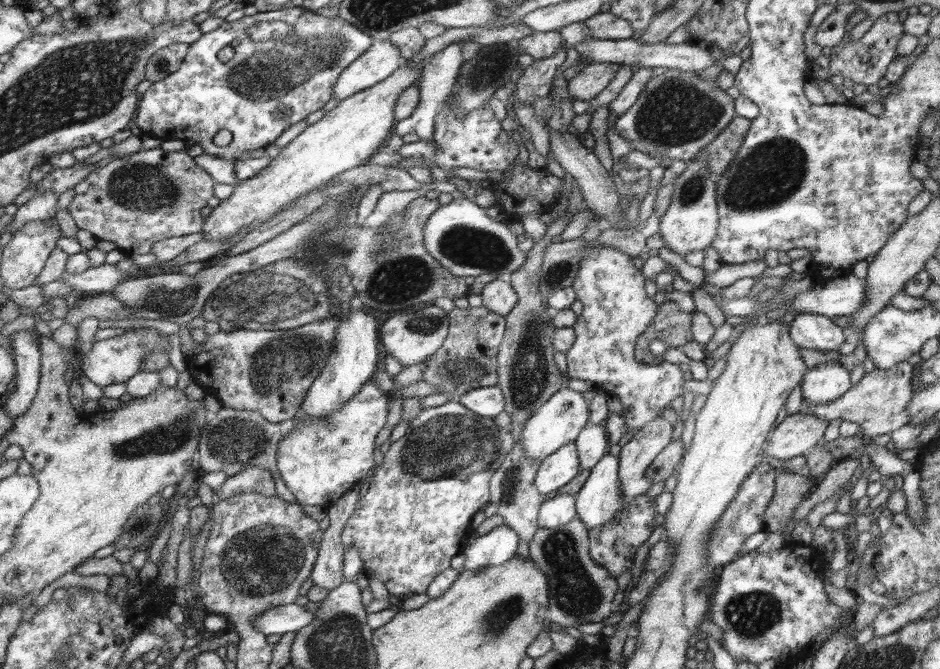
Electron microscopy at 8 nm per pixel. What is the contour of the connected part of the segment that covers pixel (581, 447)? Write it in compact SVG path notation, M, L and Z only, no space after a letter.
M586 425L575 440L581 469L591 469L609 453L609 436L601 425Z

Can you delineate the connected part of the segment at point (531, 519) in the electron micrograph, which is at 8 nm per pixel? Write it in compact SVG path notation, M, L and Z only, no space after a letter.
M518 439L517 444L490 479L490 502L496 503L497 514L504 518L503 524L512 528L522 542L530 542L532 537L540 531L537 516L540 505L545 501L543 494L540 494L535 487L535 476L540 465L540 460L534 460L525 455Z

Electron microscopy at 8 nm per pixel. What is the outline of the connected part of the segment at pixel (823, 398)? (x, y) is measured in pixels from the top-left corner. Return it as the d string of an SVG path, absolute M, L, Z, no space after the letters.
M842 362L808 369L801 382L807 404L832 402L852 387L851 372L842 368Z

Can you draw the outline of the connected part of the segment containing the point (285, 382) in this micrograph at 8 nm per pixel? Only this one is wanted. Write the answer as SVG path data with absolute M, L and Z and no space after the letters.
M327 318L288 331L242 329L226 332L220 329L216 334L208 334L203 343L198 343L191 357L186 356L186 368L192 373L195 384L204 389L206 394L218 398L222 407L237 411L258 411L273 423L292 421L299 414L307 392L327 367L340 323L336 318Z

